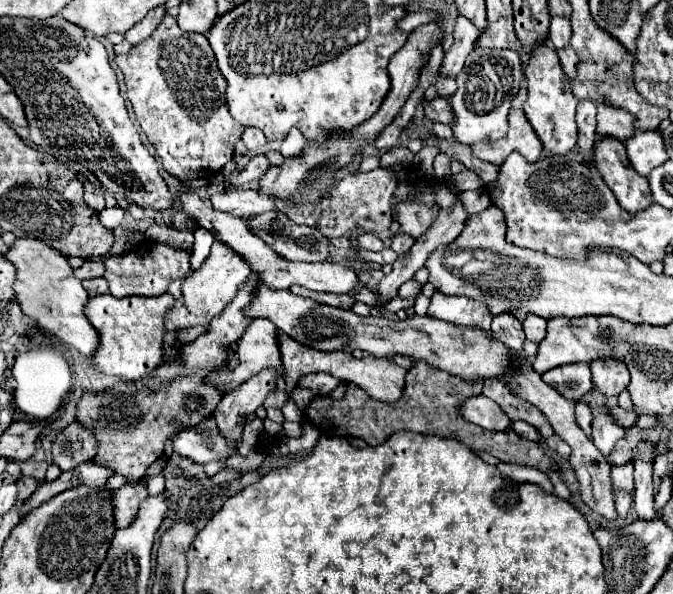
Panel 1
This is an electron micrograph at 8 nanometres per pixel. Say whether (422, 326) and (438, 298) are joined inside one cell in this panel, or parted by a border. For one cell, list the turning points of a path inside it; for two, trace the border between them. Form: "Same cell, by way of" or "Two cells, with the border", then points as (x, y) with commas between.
Two cells, with the border (426, 316), (434, 317), (436, 320), (446, 321), (446, 324), (458, 325), (460, 326), (460, 328), (480, 329), (488, 338), (493, 337)

